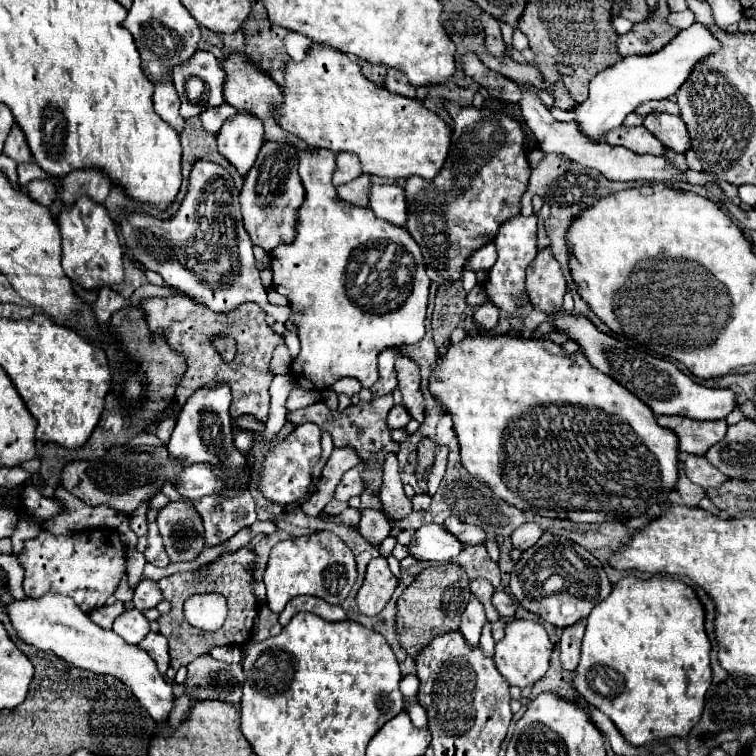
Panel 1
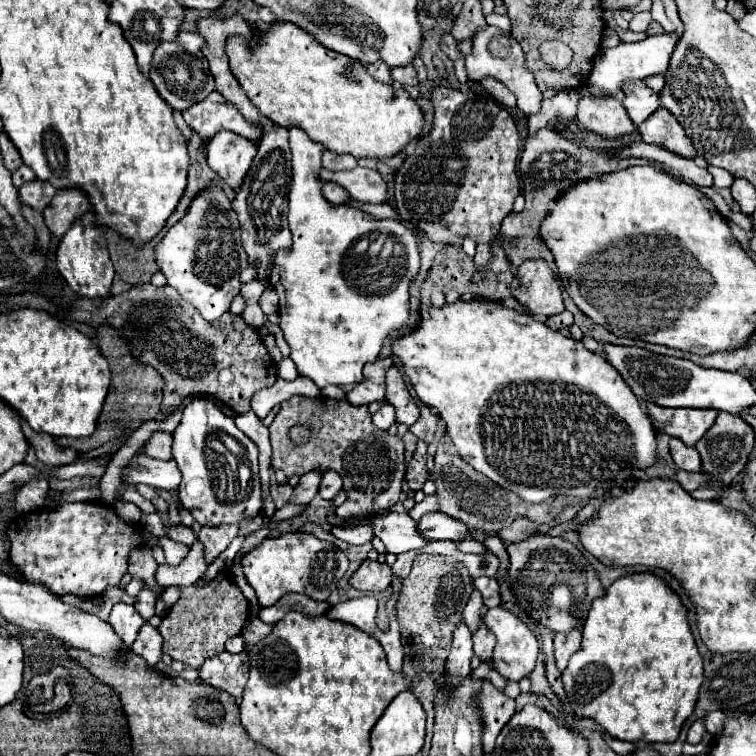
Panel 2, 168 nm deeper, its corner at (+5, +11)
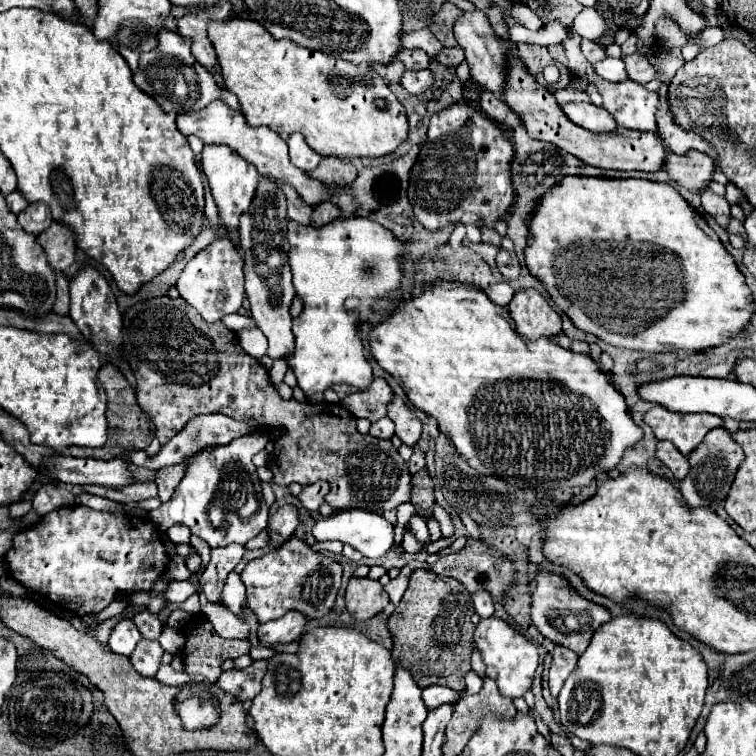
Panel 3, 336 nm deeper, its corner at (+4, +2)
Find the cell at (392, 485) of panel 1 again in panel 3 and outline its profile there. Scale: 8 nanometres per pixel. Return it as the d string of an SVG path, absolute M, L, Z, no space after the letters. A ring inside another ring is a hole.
M406 531L404 533L404 541L402 541L402 547L406 549L409 553L416 553L420 551L420 549L424 549L424 545L422 545L410 531Z

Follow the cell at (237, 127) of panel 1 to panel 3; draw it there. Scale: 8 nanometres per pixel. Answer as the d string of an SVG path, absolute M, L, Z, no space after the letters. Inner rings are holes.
M204 145L204 151L200 155L202 171L208 177L208 187L212 191L214 203L218 207L218 215L222 219L222 225L230 231L238 231L238 217L246 213L252 205L256 187L258 187L258 171L248 161L242 161L234 149L226 149L226 145Z

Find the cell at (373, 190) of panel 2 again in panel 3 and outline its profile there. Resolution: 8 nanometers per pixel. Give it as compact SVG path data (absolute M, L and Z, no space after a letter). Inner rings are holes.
M212 101L208 107L200 109L200 111L190 111L190 113L178 115L176 117L176 127L186 137L188 135L196 135L204 143L228 145L234 151L238 151L238 155L242 155L242 159L246 159L248 163L252 163L262 177L282 179L282 181L290 183L298 191L298 195L302 197L302 201L306 201L308 205L316 205L320 201L332 199L332 195L328 193L326 185L322 185L322 183L306 177L304 171L296 169L290 163L290 159L288 159L288 145L280 139L278 133L274 133L268 127L250 127L250 125L246 125L244 115L240 111L232 111L224 101Z

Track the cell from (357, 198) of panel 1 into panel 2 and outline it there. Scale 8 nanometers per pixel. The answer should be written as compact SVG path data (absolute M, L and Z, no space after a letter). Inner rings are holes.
M325 182L323 184L323 196L333 204L345 204L351 198L349 192L343 186L339 186L337 182Z

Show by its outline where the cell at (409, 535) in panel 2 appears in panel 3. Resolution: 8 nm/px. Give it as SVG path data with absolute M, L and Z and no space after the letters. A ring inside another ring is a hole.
M344 509L330 517L318 519L312 527L312 535L316 541L342 541L344 545L352 545L356 551L360 551L364 557L382 557L392 549L394 543L394 525L388 523L382 515L370 513L366 509Z

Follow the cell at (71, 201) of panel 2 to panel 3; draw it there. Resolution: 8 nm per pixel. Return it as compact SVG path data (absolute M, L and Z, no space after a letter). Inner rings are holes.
M52 223L44 233L38 235L38 243L46 253L46 259L54 271L66 271L76 257L74 235L62 225Z

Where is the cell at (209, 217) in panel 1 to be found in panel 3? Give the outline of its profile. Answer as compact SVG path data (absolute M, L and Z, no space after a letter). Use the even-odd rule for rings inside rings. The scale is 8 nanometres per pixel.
M216 239L200 251L182 271L176 287L180 297L186 299L210 323L220 321L228 313L238 313L244 301L244 261L238 247L230 239Z

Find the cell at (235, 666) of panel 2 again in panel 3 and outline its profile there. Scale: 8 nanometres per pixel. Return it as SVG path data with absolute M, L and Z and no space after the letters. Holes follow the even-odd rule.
M252 661L252 665L242 671L240 669L224 671L216 681L216 685L222 691L234 693L240 701L254 699L262 689L262 679L266 675L266 669L268 669L266 661Z

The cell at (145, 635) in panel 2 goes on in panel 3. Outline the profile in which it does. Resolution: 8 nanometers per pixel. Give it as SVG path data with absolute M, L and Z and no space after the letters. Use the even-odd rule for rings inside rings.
M142 639L134 653L130 655L132 667L136 669L136 673L140 673L142 677L154 677L158 667L160 667L160 659L162 659L164 649L160 647L158 641L146 641Z

